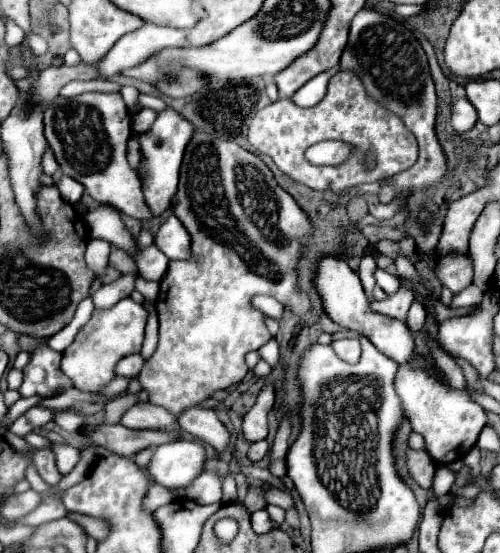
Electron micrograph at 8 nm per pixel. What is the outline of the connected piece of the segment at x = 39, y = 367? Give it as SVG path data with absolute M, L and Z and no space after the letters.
M38 345L30 353L30 363L24 367L24 383L20 387L22 397L54 397L68 391L72 379L60 371L60 353L46 345Z

